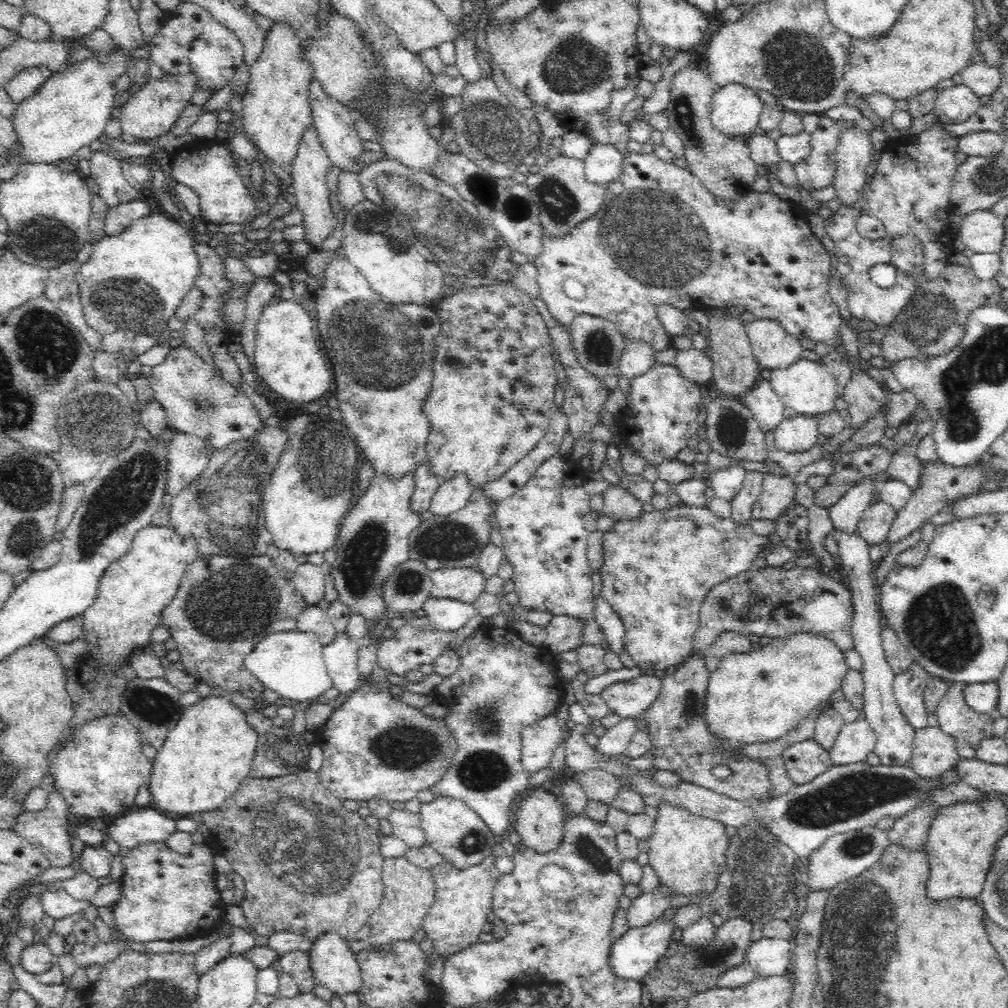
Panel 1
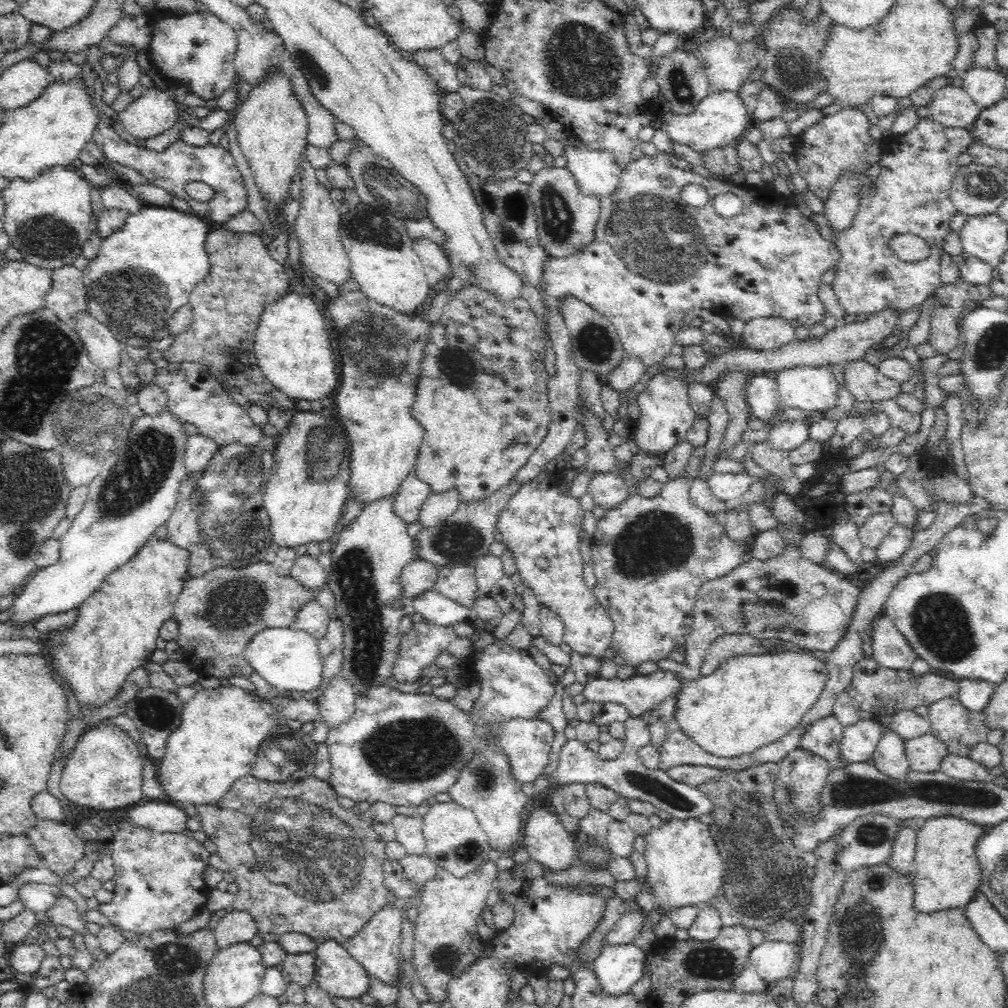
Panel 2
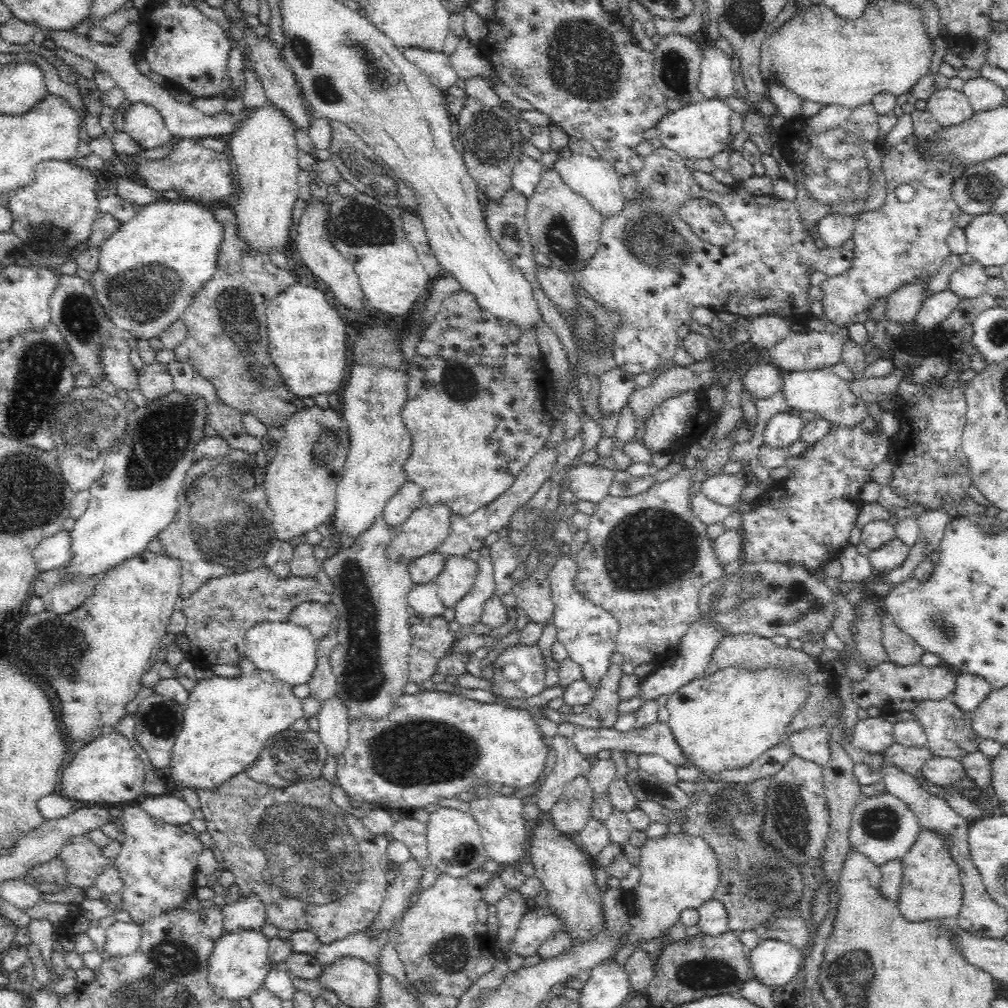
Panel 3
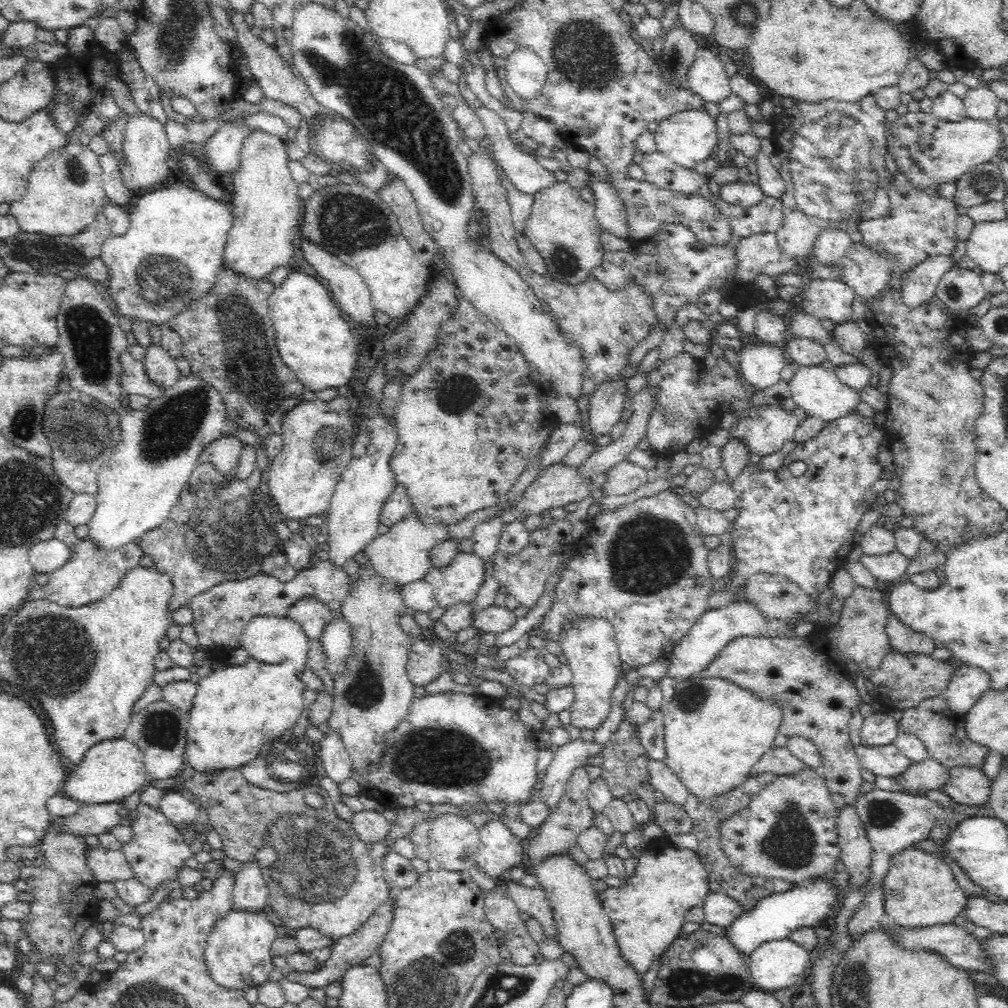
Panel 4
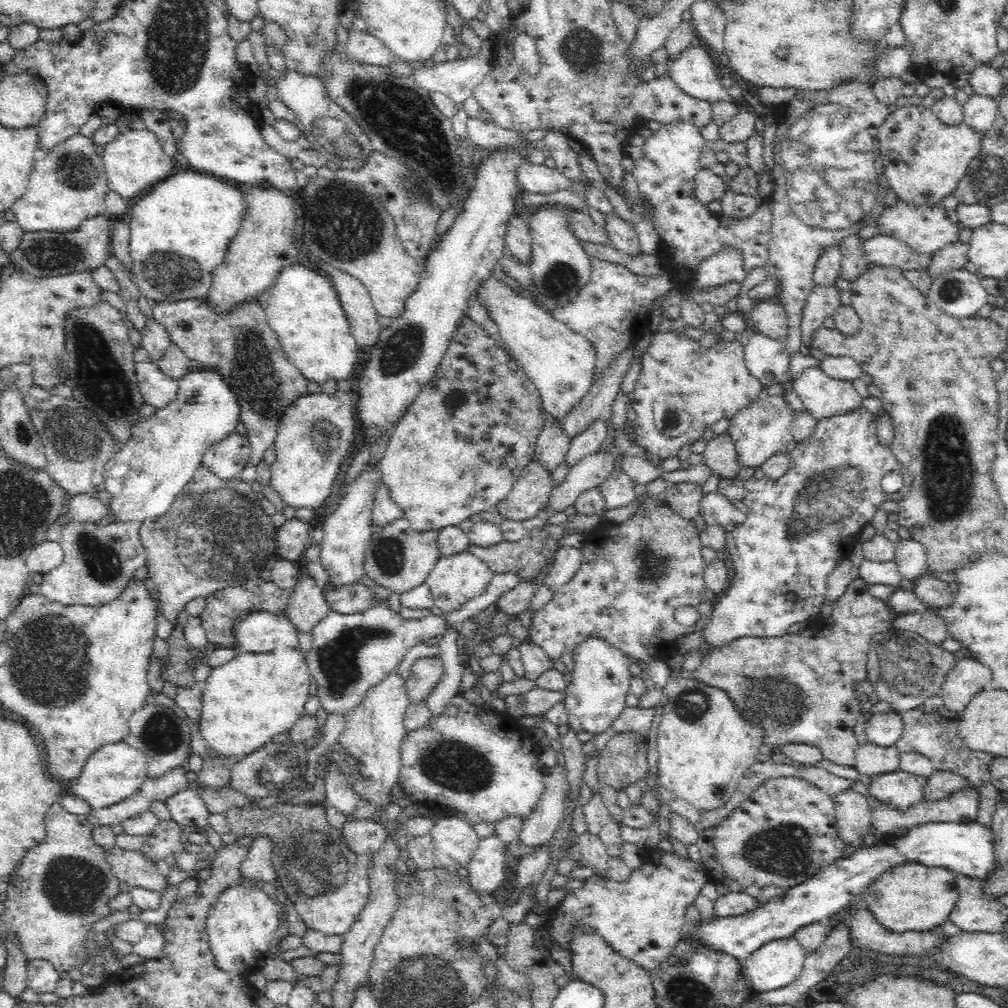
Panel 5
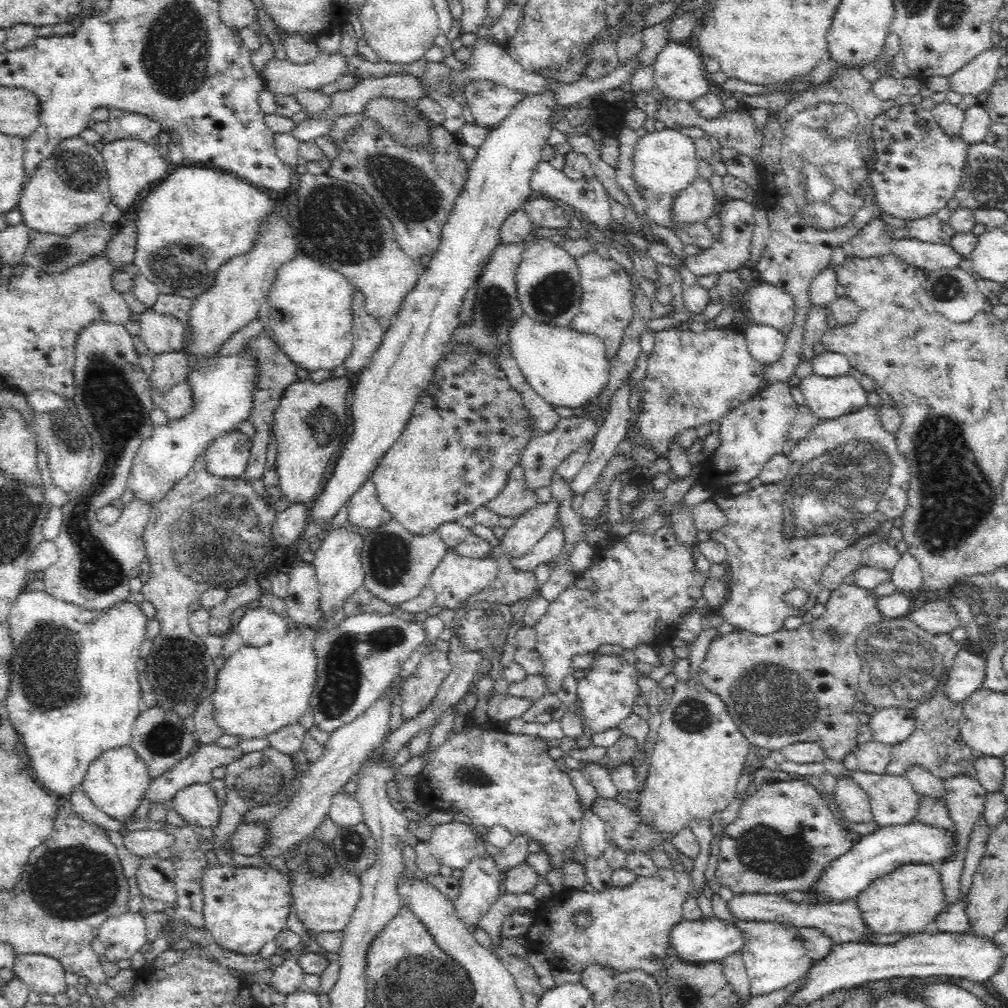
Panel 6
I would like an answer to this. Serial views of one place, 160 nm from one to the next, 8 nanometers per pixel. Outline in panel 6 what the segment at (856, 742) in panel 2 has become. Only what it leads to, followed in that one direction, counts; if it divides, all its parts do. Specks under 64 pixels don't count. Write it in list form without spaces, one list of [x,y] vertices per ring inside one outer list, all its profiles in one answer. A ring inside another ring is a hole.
[[[896,707],[876,709],[871,714],[869,727],[874,741],[894,746],[905,741],[914,730],[913,709]]]

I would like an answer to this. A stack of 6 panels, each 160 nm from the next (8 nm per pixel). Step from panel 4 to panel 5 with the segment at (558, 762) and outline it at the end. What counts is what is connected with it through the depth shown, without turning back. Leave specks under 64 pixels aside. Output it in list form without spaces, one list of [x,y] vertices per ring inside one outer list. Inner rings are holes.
[[[554,764],[547,768],[546,776],[538,804],[524,819],[524,824],[517,837],[528,846],[544,844],[558,827],[560,818],[564,815],[564,784],[567,781],[567,769],[562,764]]]

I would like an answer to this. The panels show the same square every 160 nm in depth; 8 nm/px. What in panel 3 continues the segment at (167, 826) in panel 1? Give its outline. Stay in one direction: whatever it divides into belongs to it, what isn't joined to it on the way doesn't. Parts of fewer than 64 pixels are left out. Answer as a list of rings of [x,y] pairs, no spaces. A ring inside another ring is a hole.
[[[176,796],[143,797],[139,806],[150,818],[160,819],[166,824],[174,826],[188,824],[194,818],[193,810],[184,800]]]

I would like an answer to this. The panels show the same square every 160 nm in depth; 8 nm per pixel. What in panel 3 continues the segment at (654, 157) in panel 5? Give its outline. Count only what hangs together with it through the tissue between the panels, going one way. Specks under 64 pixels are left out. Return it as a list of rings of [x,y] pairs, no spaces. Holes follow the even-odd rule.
[[[702,99],[697,103],[682,106],[675,112],[670,111],[660,120],[655,130],[663,146],[677,152],[682,158],[710,159],[714,154],[730,148],[731,116],[733,111],[726,100]]]

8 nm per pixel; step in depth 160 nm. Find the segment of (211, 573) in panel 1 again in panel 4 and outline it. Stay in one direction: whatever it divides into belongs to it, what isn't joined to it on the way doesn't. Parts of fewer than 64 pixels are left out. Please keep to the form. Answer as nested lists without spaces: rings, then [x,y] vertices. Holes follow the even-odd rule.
[[[315,560],[309,569],[298,572],[294,579],[286,582],[261,571],[244,580],[216,584],[192,598],[188,605],[193,614],[191,625],[196,631],[201,649],[206,652],[208,658],[225,658],[230,652],[242,647],[241,634],[250,620],[256,616],[286,617],[294,604],[307,597],[327,605],[338,615],[340,604],[346,600],[346,594],[350,590],[350,584],[350,577],[330,561]]]

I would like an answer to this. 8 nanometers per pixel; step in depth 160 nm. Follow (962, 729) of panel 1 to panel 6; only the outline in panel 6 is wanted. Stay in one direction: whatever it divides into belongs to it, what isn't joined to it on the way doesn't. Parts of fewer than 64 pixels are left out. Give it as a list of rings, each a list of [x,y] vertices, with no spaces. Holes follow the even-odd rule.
[[[938,691],[930,700],[913,709],[914,730],[905,741],[892,746],[891,759],[886,766],[886,773],[904,775],[908,765],[920,765],[943,780],[954,778],[954,776],[976,779],[976,767],[974,766],[981,754],[972,750],[961,740],[959,720],[962,705],[963,702],[961,704],[950,702],[946,698],[945,691]]]

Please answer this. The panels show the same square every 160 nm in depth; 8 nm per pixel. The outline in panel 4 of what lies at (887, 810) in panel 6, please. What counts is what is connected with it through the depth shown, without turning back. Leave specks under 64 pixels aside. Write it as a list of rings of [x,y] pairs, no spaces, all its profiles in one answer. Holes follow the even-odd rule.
[[[928,757],[906,768],[906,772],[895,779],[910,794],[939,790],[950,780],[950,769],[942,762]]]

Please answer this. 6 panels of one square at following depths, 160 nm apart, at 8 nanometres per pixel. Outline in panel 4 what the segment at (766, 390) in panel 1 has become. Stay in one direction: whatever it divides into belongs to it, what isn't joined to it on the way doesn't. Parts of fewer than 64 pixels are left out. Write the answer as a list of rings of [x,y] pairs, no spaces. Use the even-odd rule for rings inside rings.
[[[763,343],[750,344],[741,350],[739,358],[739,368],[743,380],[745,380],[753,390],[756,390],[756,392],[762,392],[762,390],[766,390],[766,388],[770,388],[782,380],[780,372],[784,371],[784,364],[786,364],[787,361],[783,349],[780,349],[776,345]]]

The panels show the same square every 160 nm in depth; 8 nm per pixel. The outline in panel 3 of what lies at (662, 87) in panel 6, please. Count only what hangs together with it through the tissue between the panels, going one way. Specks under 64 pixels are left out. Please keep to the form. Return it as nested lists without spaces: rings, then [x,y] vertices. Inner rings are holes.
[[[709,43],[702,51],[701,76],[698,84],[699,92],[704,99],[724,99],[734,93],[735,73],[732,72],[730,56]]]

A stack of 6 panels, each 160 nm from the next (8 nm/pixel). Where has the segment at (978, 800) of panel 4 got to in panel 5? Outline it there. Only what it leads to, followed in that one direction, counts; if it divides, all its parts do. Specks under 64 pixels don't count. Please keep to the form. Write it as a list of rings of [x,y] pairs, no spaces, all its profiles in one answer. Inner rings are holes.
[[[935,769],[930,780],[924,786],[923,800],[939,801],[945,799],[950,794],[973,790],[977,792],[976,785],[972,785],[966,777],[953,772]]]

